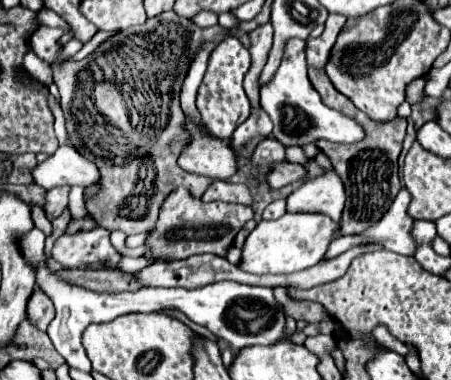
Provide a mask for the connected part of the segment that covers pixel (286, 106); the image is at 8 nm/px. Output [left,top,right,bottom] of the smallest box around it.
[260,38,364,146]

